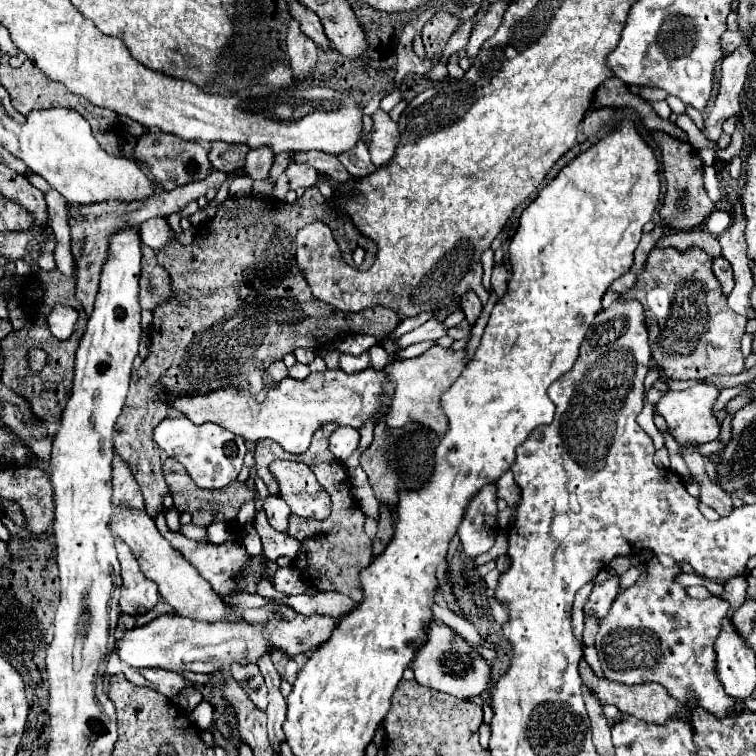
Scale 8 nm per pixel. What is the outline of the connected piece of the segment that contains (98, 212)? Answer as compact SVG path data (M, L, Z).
M212 171L202 181L194 181L190 185L182 185L182 187L176 187L172 191L158 191L152 199L144 199L144 201L94 203L94 205L72 205L72 203L68 203L66 209L68 209L68 223L70 223L70 251L72 251L74 267L76 267L76 299L82 305L82 309L90 315L92 305L94 305L94 297L98 293L98 275L100 275L102 263L108 255L108 239L114 235L114 231L122 223L140 225L142 221L156 217L156 215L162 215L162 217L172 215L172 213L184 209L190 201L196 201L202 195L206 195L206 191L210 187L220 187L226 179L228 179L226 173Z

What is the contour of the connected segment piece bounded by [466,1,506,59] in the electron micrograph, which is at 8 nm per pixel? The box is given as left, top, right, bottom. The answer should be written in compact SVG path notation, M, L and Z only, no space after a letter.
M498 1L498 3L494 3L494 5L490 5L490 9L486 11L486 15L474 25L472 35L470 35L470 41L468 41L468 47L466 47L466 55L468 55L470 59L474 59L474 57L478 55L478 51L480 51L480 45L482 45L488 37L492 37L492 35L496 33L498 25L500 25L500 21L502 21L504 11L506 11L506 3Z

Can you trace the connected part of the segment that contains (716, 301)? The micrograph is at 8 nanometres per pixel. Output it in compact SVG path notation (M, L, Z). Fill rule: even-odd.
M656 247L638 275L636 289L640 289L636 299L644 303L652 359L670 379L734 375L744 369L740 341L748 319L728 307L712 273L712 257L708 253L698 247L686 251Z

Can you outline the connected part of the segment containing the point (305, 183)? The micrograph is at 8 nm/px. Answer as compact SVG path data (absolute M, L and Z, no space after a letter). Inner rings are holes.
M298 163L290 165L286 169L286 175L290 179L290 189L294 189L294 191L298 187L304 187L304 189L316 187L316 183L320 179L320 175L318 175L318 171L314 171L314 167L306 167L306 165L298 165Z

